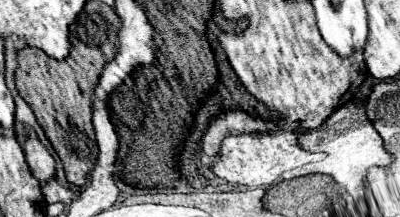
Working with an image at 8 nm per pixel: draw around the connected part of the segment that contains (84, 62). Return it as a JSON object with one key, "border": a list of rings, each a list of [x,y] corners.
{"border":[[[78,41],[80,43],[80,51],[76,51],[78,53],[78,57],[74,55],[74,45],[72,46],[72,58],[68,57],[67,59],[58,61],[52,57],[49,57],[46,53],[42,53],[41,50],[33,47],[26,46],[23,49],[20,49],[18,51],[18,69],[16,69],[16,87],[18,87],[18,93],[20,93],[20,97],[34,109],[34,113],[36,113],[36,117],[38,117],[38,123],[42,125],[42,129],[44,129],[44,133],[46,133],[46,137],[50,139],[50,143],[52,143],[52,147],[54,147],[54,151],[58,153],[58,157],[62,159],[62,165],[64,165],[64,171],[66,171],[66,177],[68,177],[68,181],[72,183],[72,185],[76,185],[76,187],[82,187],[84,183],[86,183],[86,177],[88,177],[88,173],[94,169],[94,163],[96,163],[96,159],[98,159],[98,145],[96,145],[96,137],[94,137],[94,127],[92,127],[92,105],[90,103],[93,102],[93,92],[94,87],[98,83],[98,79],[100,78],[100,75],[103,71],[103,68],[105,64],[109,61],[111,61],[117,51],[117,48],[114,44],[112,44],[109,41],[106,41],[104,43],[104,53],[102,49],[99,46],[92,46],[92,55],[88,53],[88,43],[84,43],[84,51],[82,51],[82,42]]]}

